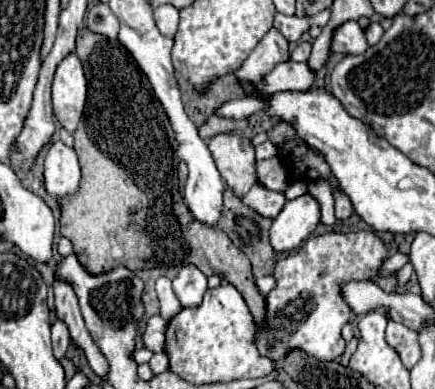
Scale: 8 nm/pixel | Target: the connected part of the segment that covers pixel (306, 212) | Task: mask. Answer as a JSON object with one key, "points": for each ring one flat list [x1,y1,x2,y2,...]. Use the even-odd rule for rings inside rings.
{"points":[[303,194,297,200,289,200,279,216,273,220,269,240,273,252,283,254,299,248,319,224,319,202]]}

